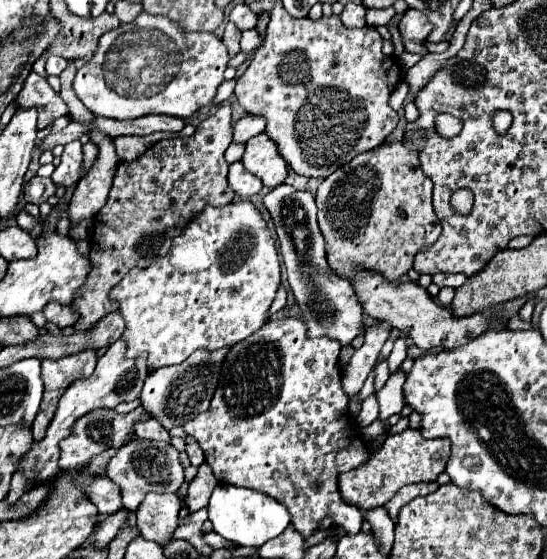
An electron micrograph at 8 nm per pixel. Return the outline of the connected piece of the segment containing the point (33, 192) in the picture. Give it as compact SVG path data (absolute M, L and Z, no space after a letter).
M35 176L31 178L25 188L23 188L23 196L25 196L25 202L31 202L31 204L41 204L45 202L49 196L55 194L55 184L51 182L51 178L41 178L41 176Z

